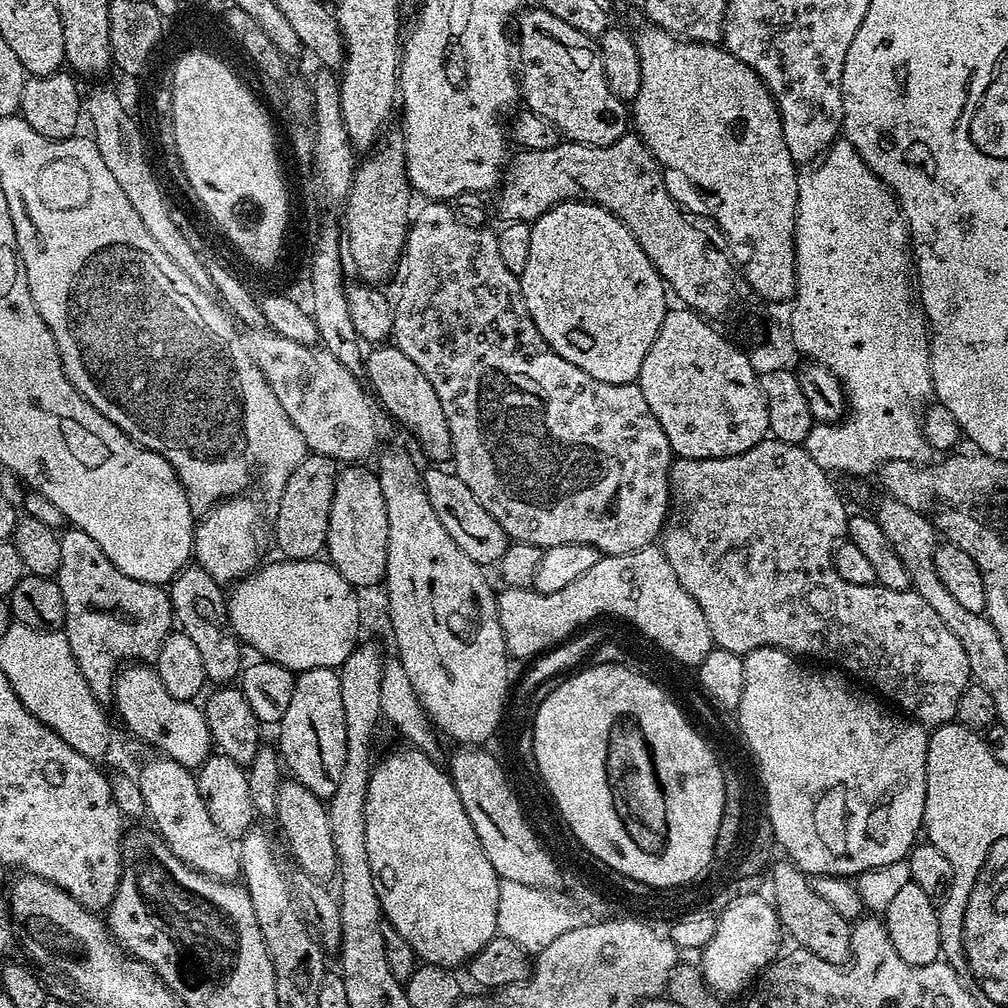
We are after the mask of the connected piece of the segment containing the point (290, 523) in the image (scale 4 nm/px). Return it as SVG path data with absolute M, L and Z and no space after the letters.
M309 454L301 464L296 465L294 474L286 482L284 491L279 493L280 509L276 512L276 544L280 547L279 555L289 560L314 560L325 551L330 526L330 506L334 502L334 486L338 475L337 461L329 456Z

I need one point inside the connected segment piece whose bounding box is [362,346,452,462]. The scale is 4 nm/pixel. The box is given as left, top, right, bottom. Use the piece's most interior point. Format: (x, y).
(406, 393)

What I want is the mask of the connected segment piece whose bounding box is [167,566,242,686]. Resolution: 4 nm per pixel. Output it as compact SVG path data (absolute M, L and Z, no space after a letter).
M189 566L183 568L180 575L171 581L167 594L179 631L185 632L190 642L198 646L198 654L202 658L202 666L206 670L208 680L216 686L231 685L242 671L242 644L237 640L236 631L228 620L225 589L214 578L210 578L206 570L199 566Z

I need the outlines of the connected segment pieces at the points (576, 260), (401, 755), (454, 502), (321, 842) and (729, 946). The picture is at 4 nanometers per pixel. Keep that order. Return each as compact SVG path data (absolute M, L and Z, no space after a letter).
M567 200L565 204L556 204L546 210L539 218L531 221L530 230L530 259L526 262L526 270L520 278L522 298L526 302L526 310L534 322L534 326L542 334L542 338L552 351L557 352L566 362L578 366L578 370L586 370L598 382L611 384L631 384L637 379L642 370L642 362L646 358L646 350L654 346L654 338L658 338L658 330L662 326L662 318L668 313L670 307L669 297L666 295L666 285L660 277L660 271L646 258L642 246L634 238L634 234L610 210L597 204L590 204L586 200Z
M404 746L401 752L392 752L384 761L377 763L372 769L368 797L366 798L366 854L370 858L370 870L374 878L376 893L380 899L380 910L383 919L391 928L398 930L406 942L416 952L417 957L424 964L436 964L438 967L456 970L460 964L467 965L486 942L490 942L497 936L496 923L498 922L498 902L501 879L497 876L494 866L490 866L490 858L482 850L478 842L478 834L474 834L474 826L458 798L458 790L452 785L452 777L437 761L431 760L426 754L419 752L417 748Z
M425 467L422 472L426 498L430 498L430 506L434 506L434 514L438 514L438 522L446 526L446 534L450 534L450 538L454 538L454 542L458 542L458 546L462 546L462 550L466 550L466 554L470 554L470 558L474 558L476 564L495 565L510 543L506 530L498 526L494 514L486 514L486 510L482 510L478 498L470 494L470 486L466 486L466 482L459 480L451 471L443 472L440 469L443 467L428 467L432 468Z
M294 778L281 779L278 786L278 810L274 820L275 823L280 823L280 828L288 839L288 848L303 875L321 882L328 882L331 876L333 879L337 875L334 834L330 834L328 809L321 797L314 795L309 788L302 786Z
M757 894L737 896L735 900L731 900L723 909L724 913L719 913L714 938L710 938L710 942L702 950L704 980L721 997L729 998L728 996L742 991L744 987L747 989L753 983L754 977L781 955L780 920L776 917L775 907L762 897L763 895Z

